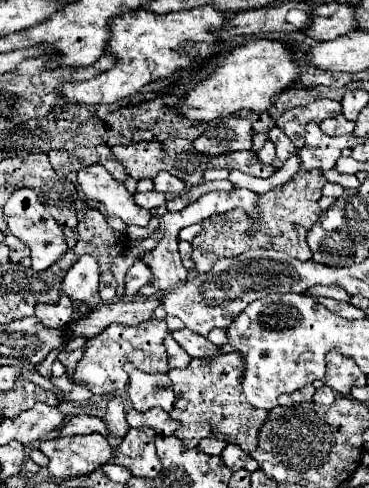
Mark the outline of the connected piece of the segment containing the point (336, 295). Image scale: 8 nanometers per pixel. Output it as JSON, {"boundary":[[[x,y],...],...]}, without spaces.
{"boundary":[[[328,285],[328,287],[312,287],[308,289],[308,295],[324,295],[324,297],[332,297],[332,299],[338,299],[338,301],[350,301],[350,295],[340,289],[338,285]]]}

